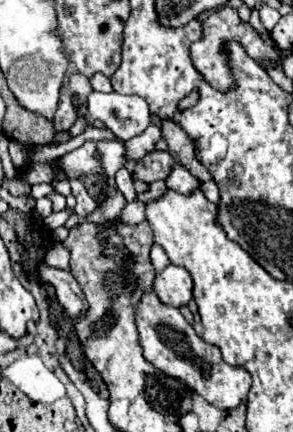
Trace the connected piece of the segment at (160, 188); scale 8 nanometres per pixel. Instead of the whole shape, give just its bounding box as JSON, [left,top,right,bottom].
[137,180,167,202]

